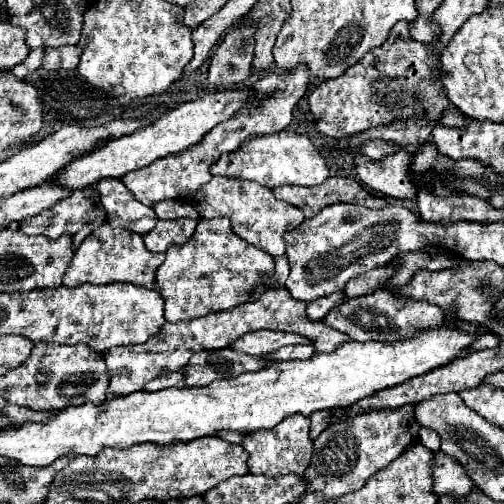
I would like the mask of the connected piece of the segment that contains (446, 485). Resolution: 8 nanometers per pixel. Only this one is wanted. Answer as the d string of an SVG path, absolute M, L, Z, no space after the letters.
M436 452L434 466L434 490L438 496L454 494L454 498L464 498L470 494L472 480L466 476L466 470L460 464L454 464L444 452Z

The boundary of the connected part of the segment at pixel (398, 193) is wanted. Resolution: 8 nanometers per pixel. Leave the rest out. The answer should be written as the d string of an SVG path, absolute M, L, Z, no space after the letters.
M396 152L390 160L382 160L382 164L362 164L358 170L360 180L372 190L386 198L404 198L416 200L418 188L410 184L410 176L406 174L410 166L408 152Z

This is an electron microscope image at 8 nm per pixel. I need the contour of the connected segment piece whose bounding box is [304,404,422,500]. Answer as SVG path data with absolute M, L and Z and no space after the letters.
M408 404L406 408L366 412L362 416L354 416L354 420L330 424L314 440L312 462L304 472L306 494L318 492L324 498L334 500L338 496L360 490L374 472L386 468L406 450L406 446L418 440L418 430L422 426L416 424L412 412L414 406Z

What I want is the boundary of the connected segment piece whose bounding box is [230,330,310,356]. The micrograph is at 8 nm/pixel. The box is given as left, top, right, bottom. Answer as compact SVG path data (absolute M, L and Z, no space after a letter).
M258 330L258 332L248 332L242 338L234 340L234 344L230 344L230 348L240 350L244 354L266 354L266 352L274 352L282 346L288 344L310 344L310 340L302 340L302 336L298 334L286 334L286 332L272 332L272 330Z

